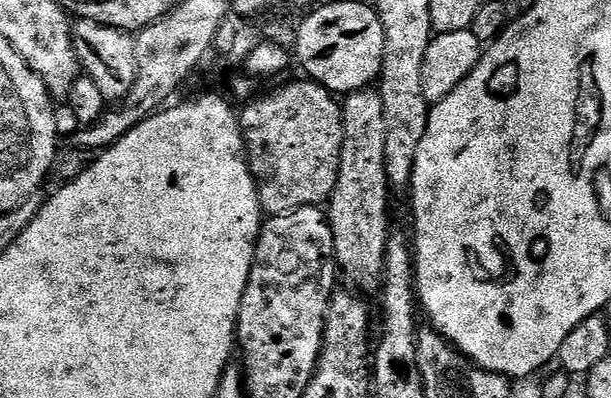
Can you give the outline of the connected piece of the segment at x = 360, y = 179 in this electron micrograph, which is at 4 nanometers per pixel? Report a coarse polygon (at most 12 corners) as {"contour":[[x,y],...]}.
{"contour":[[380,91],[341,104],[331,252],[381,290],[391,187]]}

